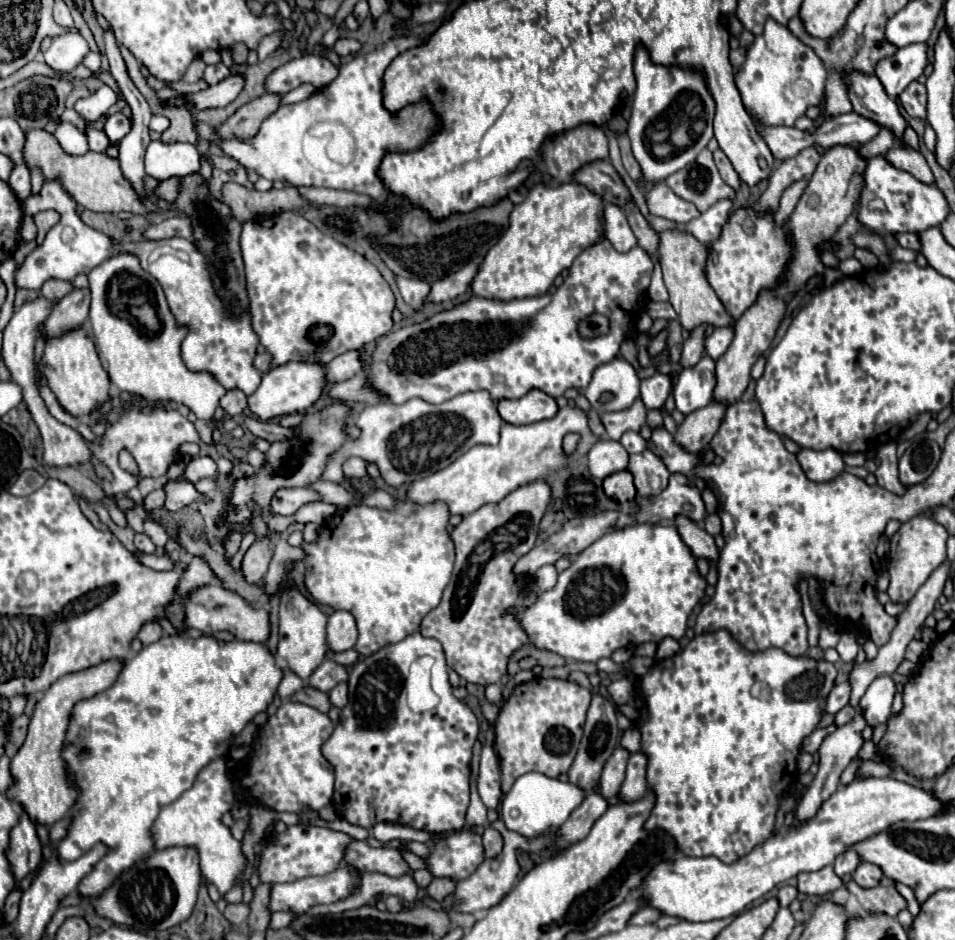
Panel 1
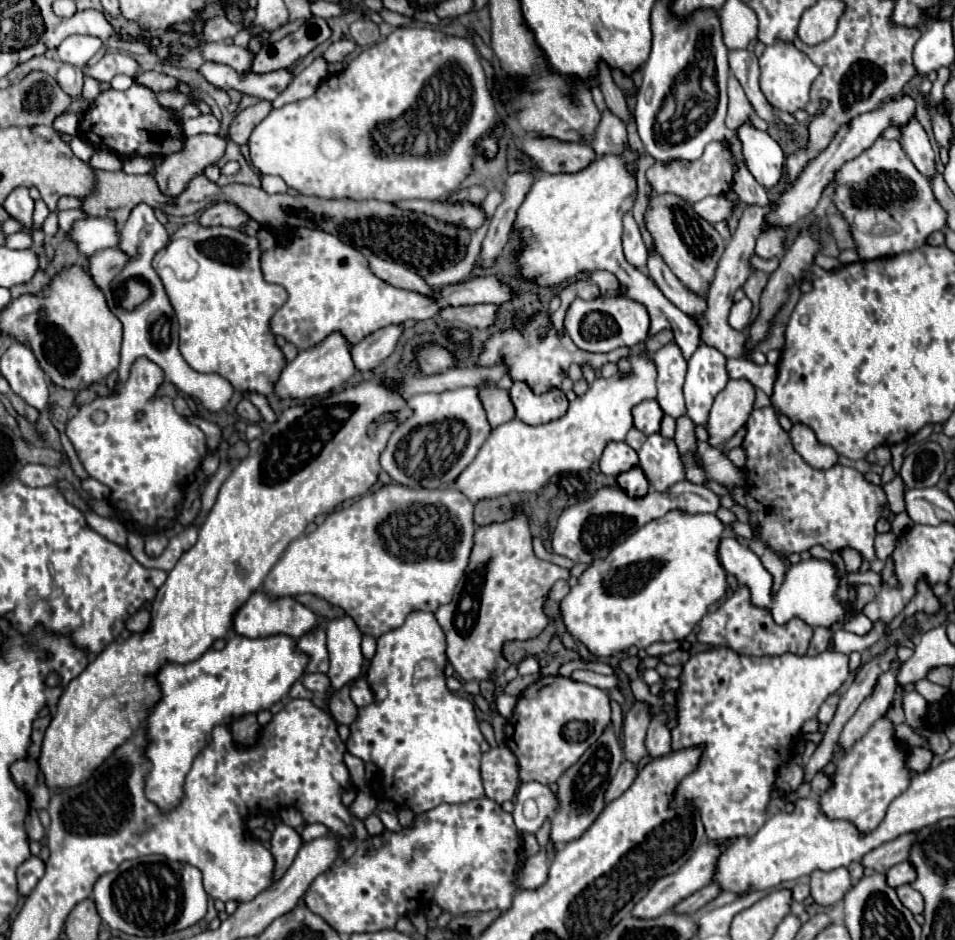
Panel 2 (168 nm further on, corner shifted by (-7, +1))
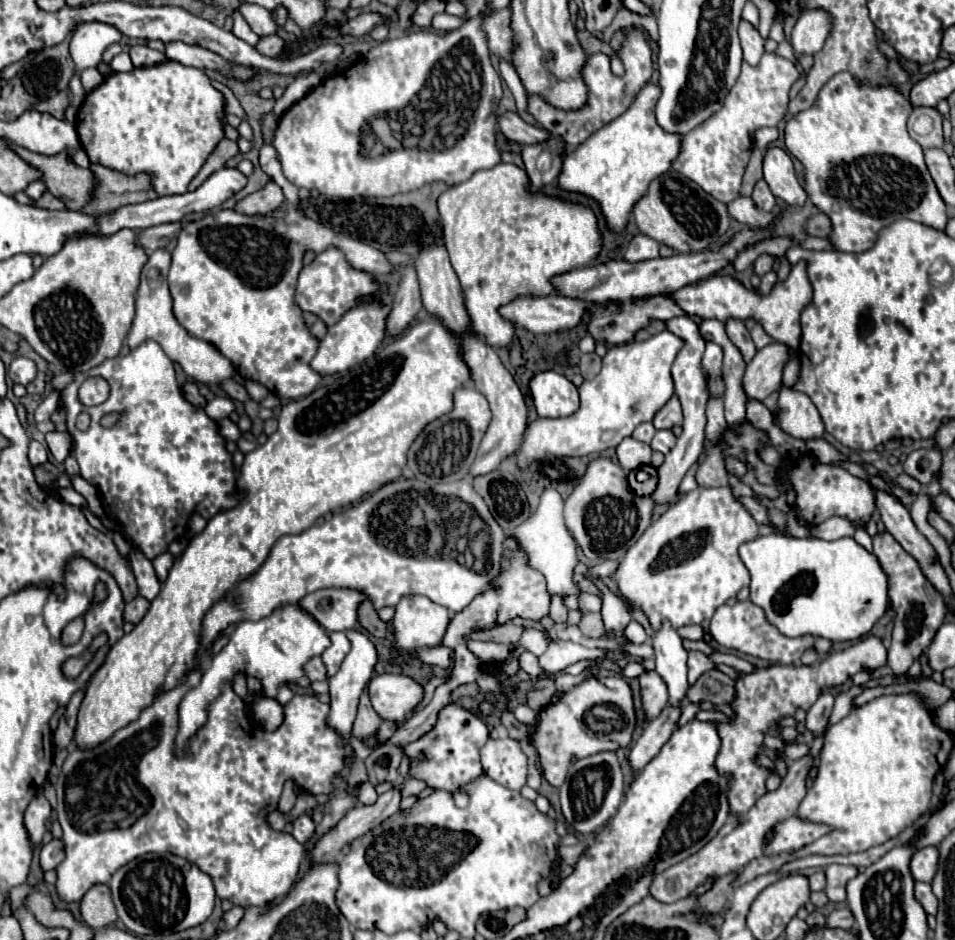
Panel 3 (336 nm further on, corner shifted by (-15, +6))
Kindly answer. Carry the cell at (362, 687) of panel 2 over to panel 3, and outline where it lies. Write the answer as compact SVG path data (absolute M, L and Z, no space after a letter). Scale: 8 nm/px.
M379 674L369 682L369 696L381 720L403 726L423 700L423 686L405 674Z

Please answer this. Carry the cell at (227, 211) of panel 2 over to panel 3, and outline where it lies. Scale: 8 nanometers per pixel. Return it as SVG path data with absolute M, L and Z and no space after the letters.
M267 182L261 190L257 190L251 196L245 196L243 200L237 202L235 210L241 214L269 214L275 210L281 210L285 204L283 190L275 182Z

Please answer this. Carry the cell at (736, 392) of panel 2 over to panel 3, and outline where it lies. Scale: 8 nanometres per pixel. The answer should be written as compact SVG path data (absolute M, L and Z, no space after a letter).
M773 342L757 350L755 358L747 364L743 378L747 396L755 400L765 400L771 392L777 392L783 386L783 368L791 360L791 356L791 348L781 342Z

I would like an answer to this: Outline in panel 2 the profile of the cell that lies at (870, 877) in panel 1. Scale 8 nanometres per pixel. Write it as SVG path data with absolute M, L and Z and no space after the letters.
M903 861L903 863L897 863L893 867L889 867L885 871L885 879L887 879L887 885L889 887L899 887L899 885L905 885L905 883L911 883L915 879L915 869L909 861Z

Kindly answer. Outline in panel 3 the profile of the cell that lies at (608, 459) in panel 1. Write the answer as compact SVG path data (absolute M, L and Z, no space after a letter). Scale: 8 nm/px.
M625 438L617 446L617 458L625 472L631 472L643 464L651 464L651 454L653 454L651 446L645 442L639 442L635 438Z

